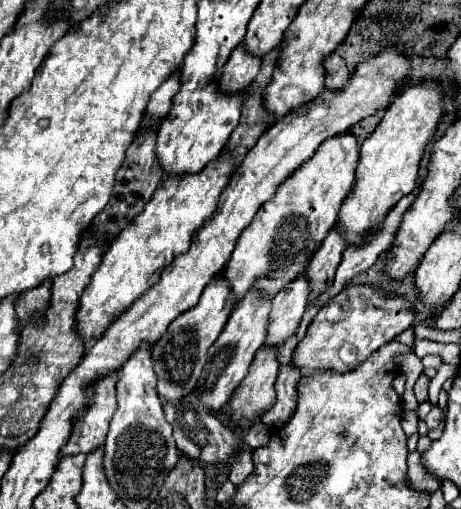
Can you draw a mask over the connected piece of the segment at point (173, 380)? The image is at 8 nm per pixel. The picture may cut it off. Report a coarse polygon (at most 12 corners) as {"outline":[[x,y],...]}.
{"outline":[[223,276],[153,344],[157,394],[193,392],[233,310]]}

